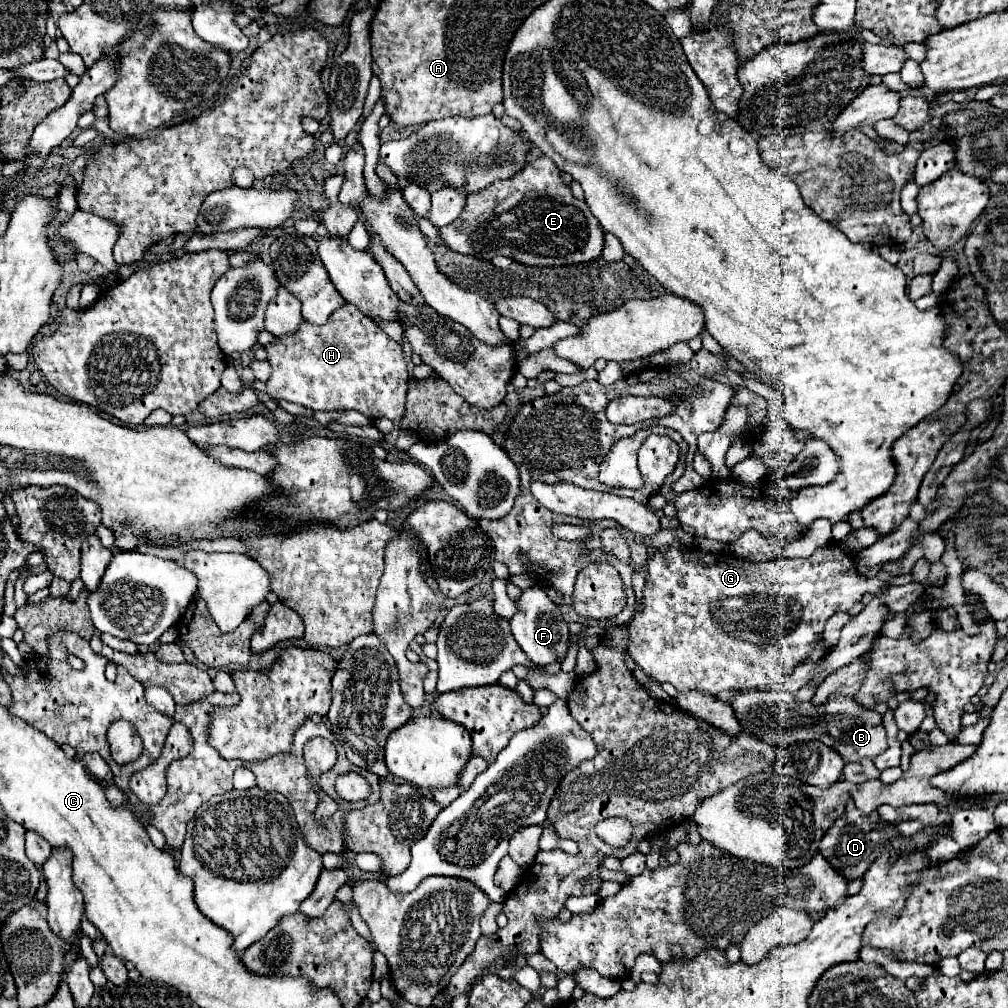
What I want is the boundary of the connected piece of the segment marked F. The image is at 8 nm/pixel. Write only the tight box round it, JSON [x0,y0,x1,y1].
[510,586,568,666]

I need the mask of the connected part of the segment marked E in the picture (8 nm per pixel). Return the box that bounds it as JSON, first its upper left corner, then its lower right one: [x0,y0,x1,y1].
[440,156,604,266]

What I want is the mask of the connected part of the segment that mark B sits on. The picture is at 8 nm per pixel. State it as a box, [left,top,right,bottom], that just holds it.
[730,690,886,762]

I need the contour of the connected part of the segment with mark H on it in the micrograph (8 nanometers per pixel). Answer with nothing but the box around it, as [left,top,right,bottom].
[266,304,410,420]

